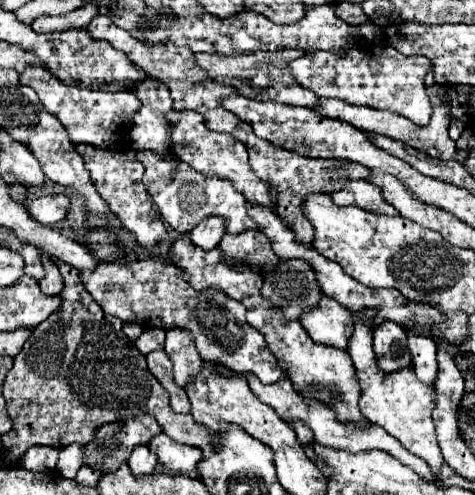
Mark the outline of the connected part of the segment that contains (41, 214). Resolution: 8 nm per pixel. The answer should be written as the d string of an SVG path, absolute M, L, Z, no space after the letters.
M47 195L47 197L37 197L29 203L27 211L29 215L43 223L43 225L55 225L65 217L69 209L69 199L65 195Z

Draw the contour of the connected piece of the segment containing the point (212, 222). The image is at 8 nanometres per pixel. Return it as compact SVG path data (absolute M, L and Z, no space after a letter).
M205 217L197 227L189 231L191 243L201 247L203 251L217 247L223 235L225 235L225 225L221 217Z

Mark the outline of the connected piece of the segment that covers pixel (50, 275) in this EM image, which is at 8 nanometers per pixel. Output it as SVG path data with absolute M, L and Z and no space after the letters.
M43 255L43 267L47 275L39 283L43 295L59 295L63 291L63 277L59 275L59 269L53 261L49 261L49 255Z

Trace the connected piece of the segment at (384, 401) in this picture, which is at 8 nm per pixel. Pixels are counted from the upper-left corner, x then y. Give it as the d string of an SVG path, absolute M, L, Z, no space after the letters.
M355 313L355 331L351 335L351 341L347 345L347 353L353 359L353 367L361 385L361 399L359 399L359 409L363 409L363 415L375 423L381 425L387 433L391 433L395 439L399 439L403 443L403 447L407 447L413 455L419 455L421 459L425 459L431 467L431 471L435 473L435 477L439 475L445 459L443 453L437 445L437 437L435 437L435 427L431 421L431 409L435 407L435 393L433 387L427 389L427 385L419 383L419 379L415 377L413 369L401 369L393 375L383 375L379 371L379 367L375 365L375 353L373 353L373 331L367 329L367 321L363 321L359 317L359 313Z

